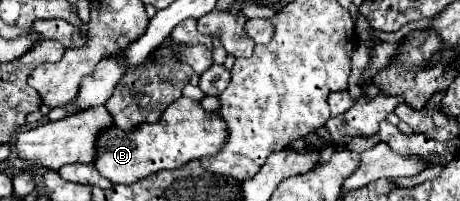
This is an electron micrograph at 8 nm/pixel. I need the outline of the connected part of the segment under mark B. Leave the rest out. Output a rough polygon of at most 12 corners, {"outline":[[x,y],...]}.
{"outline":[[181,96],[155,124],[105,130],[95,168],[113,184],[215,156],[227,124]]}

